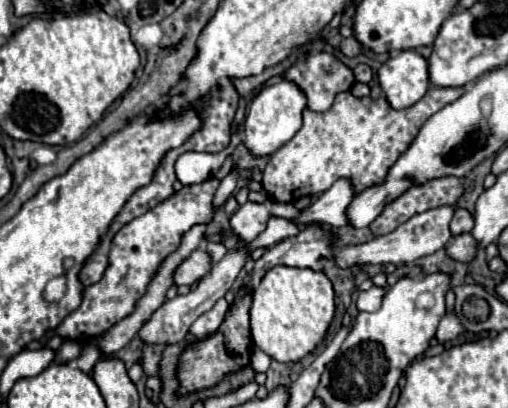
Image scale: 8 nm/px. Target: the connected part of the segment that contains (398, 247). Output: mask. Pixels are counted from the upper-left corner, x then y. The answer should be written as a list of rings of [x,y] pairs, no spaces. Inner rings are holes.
[[[438,206],[434,210],[426,210],[422,214],[414,214],[408,222],[404,222],[402,226],[398,226],[396,230],[392,230],[390,234],[384,236],[376,236],[364,244],[354,244],[354,246],[342,246],[338,250],[334,250],[334,266],[338,268],[352,268],[352,266],[366,266],[366,264],[408,264],[414,262],[422,256],[430,256],[436,250],[444,248],[448,244],[448,240],[452,238],[450,234],[450,220],[454,214],[456,206]]]

